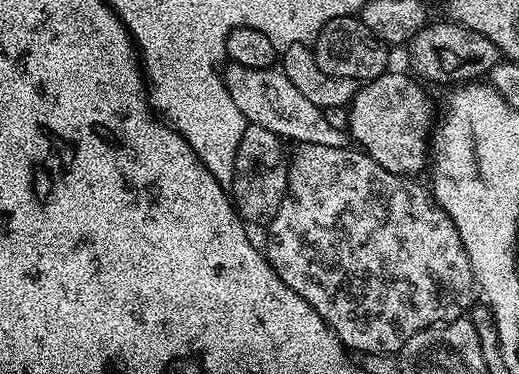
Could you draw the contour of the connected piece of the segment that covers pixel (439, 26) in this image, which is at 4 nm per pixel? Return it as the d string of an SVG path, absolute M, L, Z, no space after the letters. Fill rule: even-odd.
M448 19L430 20L407 42L409 49L408 68L422 82L438 81L441 85L452 86L454 83L473 83L484 75L492 74L498 61L502 60L500 51L483 35L471 31L462 25L456 25Z

